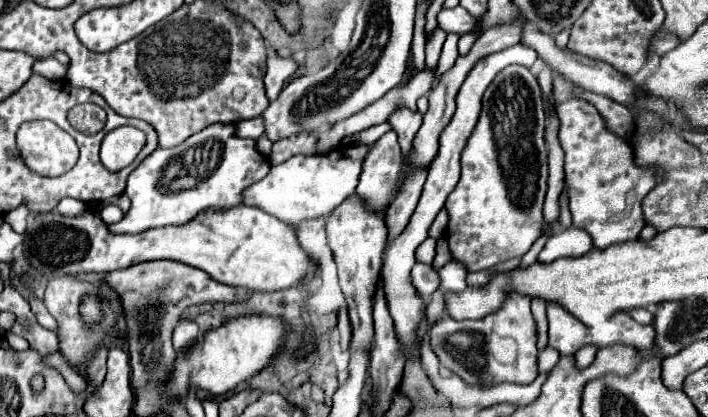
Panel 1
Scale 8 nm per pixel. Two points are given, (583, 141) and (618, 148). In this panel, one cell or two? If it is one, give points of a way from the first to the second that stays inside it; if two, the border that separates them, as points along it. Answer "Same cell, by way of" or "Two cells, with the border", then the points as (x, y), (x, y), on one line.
Same cell, by way of (601, 146)

